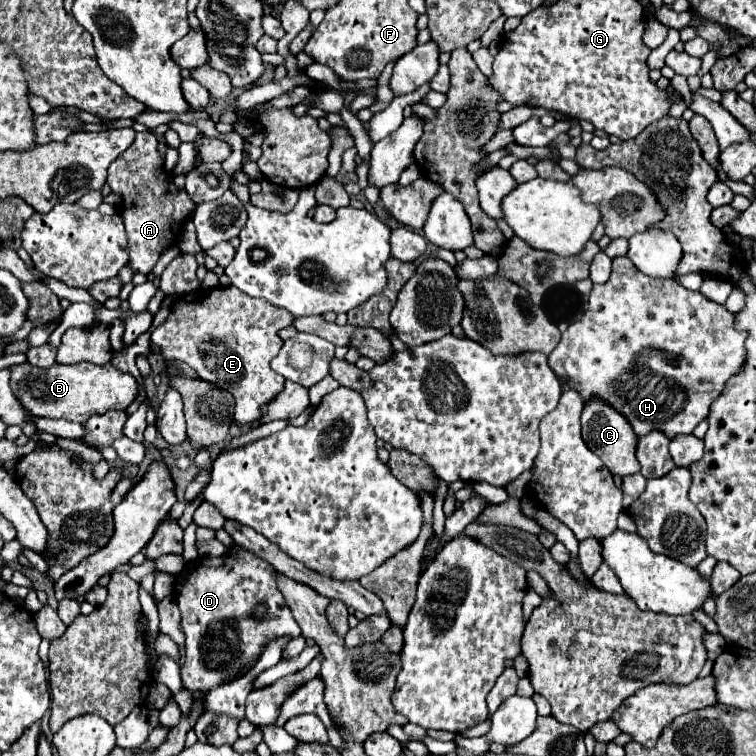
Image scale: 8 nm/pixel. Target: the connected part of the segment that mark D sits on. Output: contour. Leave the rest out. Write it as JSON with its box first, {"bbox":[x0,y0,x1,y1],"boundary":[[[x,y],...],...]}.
{"bbox":[175,543,301,691],"boundary":[[[233,543],[229,553],[223,557],[199,557],[195,561],[185,563],[185,569],[179,573],[175,583],[175,599],[181,609],[181,627],[185,633],[185,667],[181,671],[183,683],[191,691],[203,691],[219,687],[231,679],[235,679],[243,667],[253,661],[257,655],[265,651],[265,647],[283,637],[293,635],[299,637],[301,629],[293,619],[275,579],[273,567],[263,559],[255,557],[245,547]]]}

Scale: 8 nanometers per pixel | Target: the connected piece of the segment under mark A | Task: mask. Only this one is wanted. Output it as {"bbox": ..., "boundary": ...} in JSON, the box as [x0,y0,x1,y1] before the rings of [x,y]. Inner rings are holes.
{"bbox":[107,131,197,273],"boundary":[[[149,131],[137,133],[131,147],[109,165],[107,183],[111,185],[113,193],[121,195],[119,213],[125,221],[125,231],[129,237],[129,267],[135,273],[151,273],[163,249],[175,241],[175,237],[171,237],[171,229],[181,227],[189,217],[189,209],[197,207],[185,191],[177,191],[171,179],[173,177],[163,169],[163,159],[157,153],[157,139]],[[175,213],[181,213],[181,221],[175,217]]]}

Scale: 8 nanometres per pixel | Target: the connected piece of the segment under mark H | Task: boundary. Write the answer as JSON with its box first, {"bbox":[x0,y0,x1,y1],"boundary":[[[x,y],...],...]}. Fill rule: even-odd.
{"bbox":[547,257,747,439],"boundary":[[[617,257],[617,259],[613,259],[613,273],[611,273],[609,281],[603,283],[603,285],[593,285],[593,289],[589,293],[589,309],[587,309],[587,313],[581,319],[573,321],[569,325],[569,329],[563,333],[559,345],[549,353],[547,363],[549,363],[551,371],[557,375],[557,379],[561,383],[567,383],[565,389],[577,389],[577,393],[581,395],[581,399],[585,399],[585,403],[589,399],[599,397],[601,401],[605,401],[611,407],[615,407],[615,411],[621,411],[621,415],[625,415],[625,419],[629,419],[629,425],[633,427],[637,437],[647,435],[651,431],[663,431],[669,439],[673,439],[675,435],[689,435],[697,427],[699,421],[707,419],[709,407],[723,393],[725,383],[733,375],[737,375],[737,371],[741,371],[741,367],[745,363],[745,345],[743,343],[747,339],[747,333],[745,331],[735,331],[733,325],[735,325],[735,315],[729,313],[723,305],[705,299],[699,291],[687,291],[675,279],[647,277],[645,273],[635,269],[633,263],[627,257]]]}

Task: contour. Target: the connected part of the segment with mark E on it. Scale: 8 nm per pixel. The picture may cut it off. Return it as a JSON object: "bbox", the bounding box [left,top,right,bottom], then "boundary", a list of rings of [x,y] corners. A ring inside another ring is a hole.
{"bbox":[151,287,293,423],"boundary":[[[215,287],[215,289],[197,289],[189,295],[177,297],[169,305],[167,319],[153,329],[151,341],[157,343],[163,349],[165,359],[177,359],[187,363],[191,369],[197,371],[197,375],[221,389],[227,389],[235,397],[235,421],[237,423],[257,423],[261,417],[261,405],[269,403],[277,393],[283,389],[283,377],[277,375],[269,363],[279,353],[283,341],[279,339],[277,331],[283,327],[289,327],[293,321],[293,315],[281,307],[273,307],[271,303],[265,303],[265,299],[253,299],[245,295],[243,291],[237,291],[237,287]]]}

